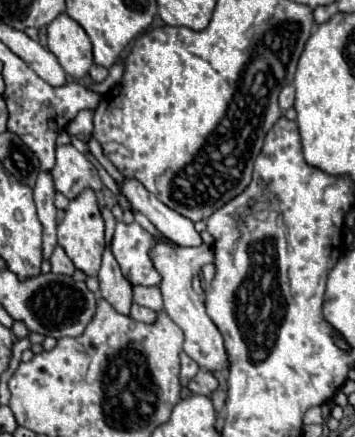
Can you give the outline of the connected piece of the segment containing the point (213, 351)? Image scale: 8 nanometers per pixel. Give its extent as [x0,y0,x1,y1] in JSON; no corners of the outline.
[152,239,230,373]

